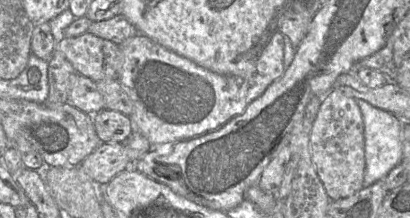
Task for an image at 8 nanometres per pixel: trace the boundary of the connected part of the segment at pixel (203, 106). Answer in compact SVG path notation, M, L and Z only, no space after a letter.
M278 30L270 36L255 65L242 74L213 72L139 33L119 47L122 67L118 81L133 102L129 115L132 132L143 135L151 146L181 142L219 129L260 97L286 69L284 35Z

